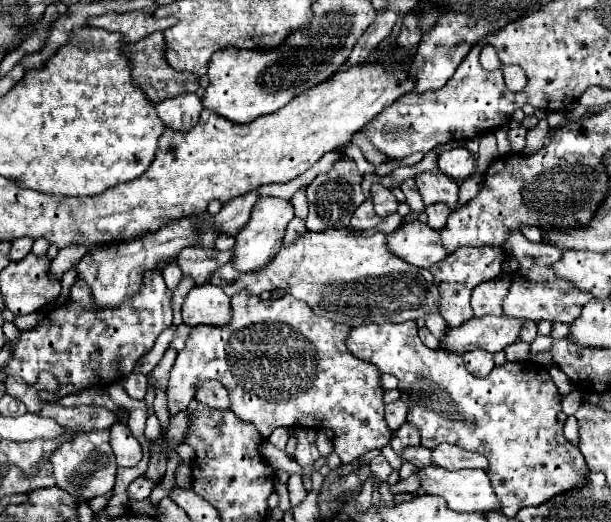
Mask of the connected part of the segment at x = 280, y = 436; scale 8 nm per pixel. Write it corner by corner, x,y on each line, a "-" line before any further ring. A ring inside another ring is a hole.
281,427
281,429
275,429
267,441
271,441
277,449
285,451
285,445
287,445
287,439
289,439
291,433
293,433
293,429
283,429
283,427

